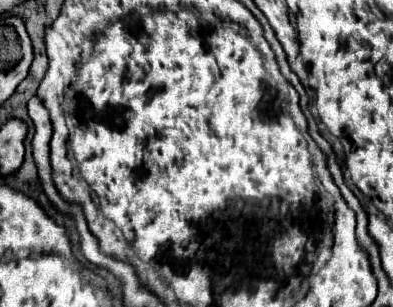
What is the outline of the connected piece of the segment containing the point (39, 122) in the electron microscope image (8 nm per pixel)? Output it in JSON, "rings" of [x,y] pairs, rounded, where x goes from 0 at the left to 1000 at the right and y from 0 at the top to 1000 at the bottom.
{"rings":[[[84,313],[69,339],[74,378],[89,404],[89,443],[84,443],[84,508],[99,547],[125,547],[125,463],[135,443],[135,397],[125,378],[125,358],[104,332],[104,319]]]}

